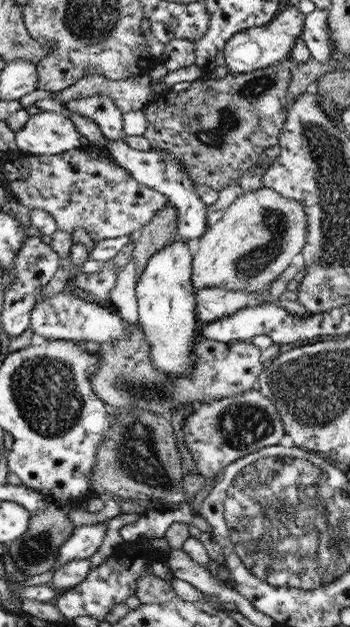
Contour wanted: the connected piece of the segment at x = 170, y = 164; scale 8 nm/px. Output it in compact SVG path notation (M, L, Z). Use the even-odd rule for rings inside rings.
M108 140L106 146L107 154L120 167L127 169L129 173L140 183L147 185L148 188L155 188L158 192L164 193L168 197L169 204L175 206L179 210L179 234L177 240L196 240L200 238L208 228L206 224L206 207L203 200L198 198L194 182L184 167L179 164L171 155L150 149L148 152L140 152L140 150L129 147L124 141Z

